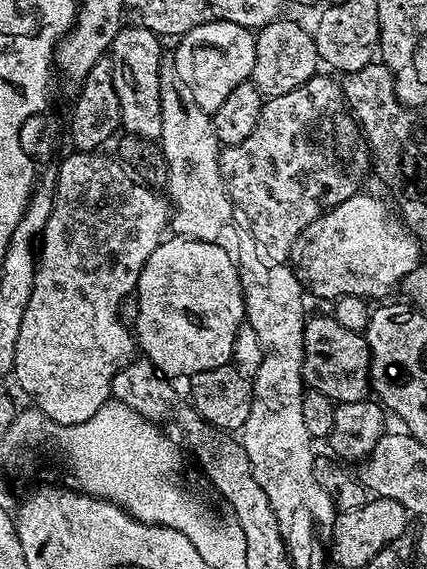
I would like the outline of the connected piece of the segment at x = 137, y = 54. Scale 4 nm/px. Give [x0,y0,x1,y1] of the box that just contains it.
[109,23,164,141]

